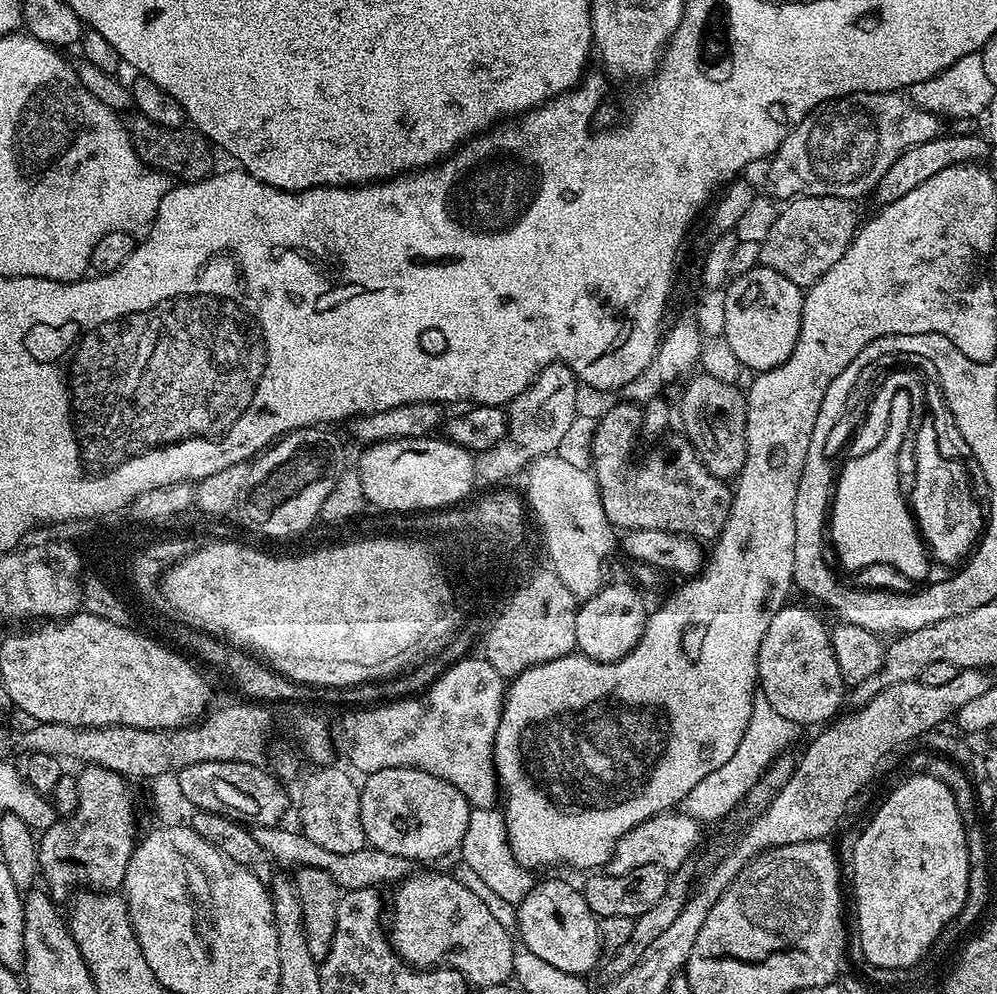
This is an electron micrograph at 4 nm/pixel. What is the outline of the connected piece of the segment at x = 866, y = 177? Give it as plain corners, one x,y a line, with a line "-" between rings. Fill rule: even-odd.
855,92
820,104
809,116
804,116
790,130
776,155
771,157
766,173
766,186
780,202
794,200
798,196
833,196
859,201
875,189
876,184
894,166
894,162
910,146
918,142
930,142
941,135
941,117
935,112
919,108
907,95
900,92

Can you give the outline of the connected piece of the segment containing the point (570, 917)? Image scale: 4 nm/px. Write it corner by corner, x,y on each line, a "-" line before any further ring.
564,880
536,882
516,908
515,927
520,927
523,947
543,961
568,974
587,977
587,972
600,960
602,945
598,917
586,906
586,898
579,887

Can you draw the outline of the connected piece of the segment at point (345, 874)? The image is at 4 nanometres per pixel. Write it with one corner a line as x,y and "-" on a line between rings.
256,826
252,828
254,838
258,838
258,846
266,850
266,854
281,869
295,870
297,868
321,868
334,878
341,889
349,888
376,888
380,884
395,885
405,879
413,871
413,861
398,858
394,854
386,854
382,850
365,846
362,850
354,850
354,854
330,854
330,850
322,850
315,842
310,842
303,832
284,828
285,826

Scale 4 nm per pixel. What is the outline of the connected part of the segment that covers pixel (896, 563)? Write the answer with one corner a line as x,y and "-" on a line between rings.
908,392
894,394
884,438
864,456
849,457
841,472
839,469
830,502
828,534
841,564
848,570
888,564
916,582
930,572
931,559
899,486
897,454
909,435
914,415

